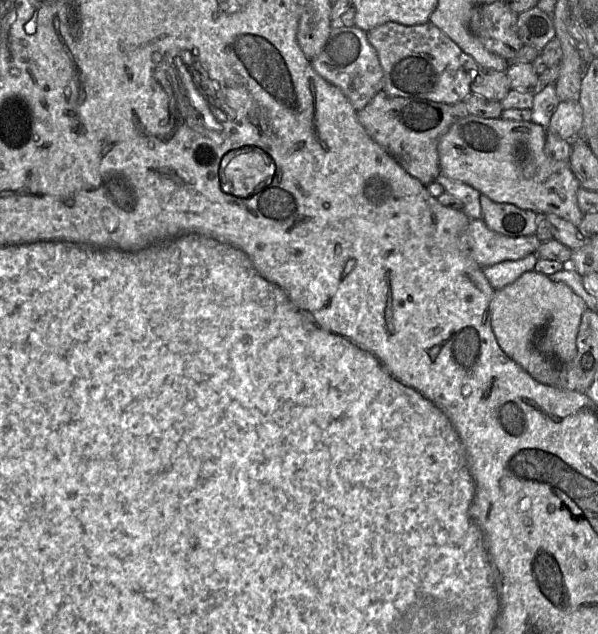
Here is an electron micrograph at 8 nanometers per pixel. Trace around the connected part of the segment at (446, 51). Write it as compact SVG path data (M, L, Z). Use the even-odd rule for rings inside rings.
M387 22L367 32L384 74L383 91L391 96L420 98L453 105L465 101L481 67L443 31L430 22L406 26Z

